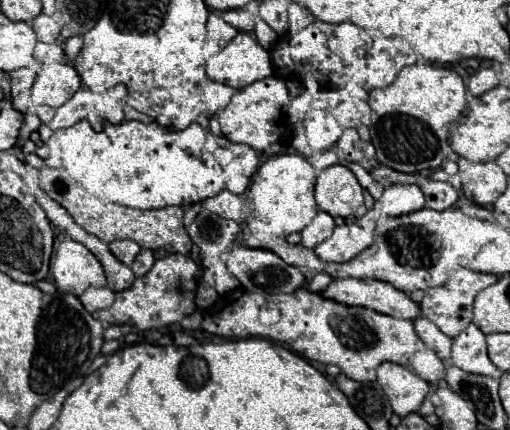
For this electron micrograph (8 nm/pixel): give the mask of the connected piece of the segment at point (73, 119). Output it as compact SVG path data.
M80 88L64 106L60 106L56 110L54 120L48 126L52 130L62 130L62 128L70 128L70 126L86 120L86 122L90 122L90 126L96 132L102 132L106 126L106 120L98 114L96 100L102 100L102 96L98 92Z

